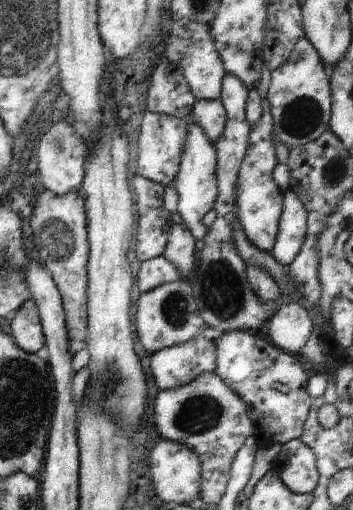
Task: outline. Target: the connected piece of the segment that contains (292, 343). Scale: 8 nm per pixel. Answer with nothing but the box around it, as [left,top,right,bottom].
[267,301,313,357]

